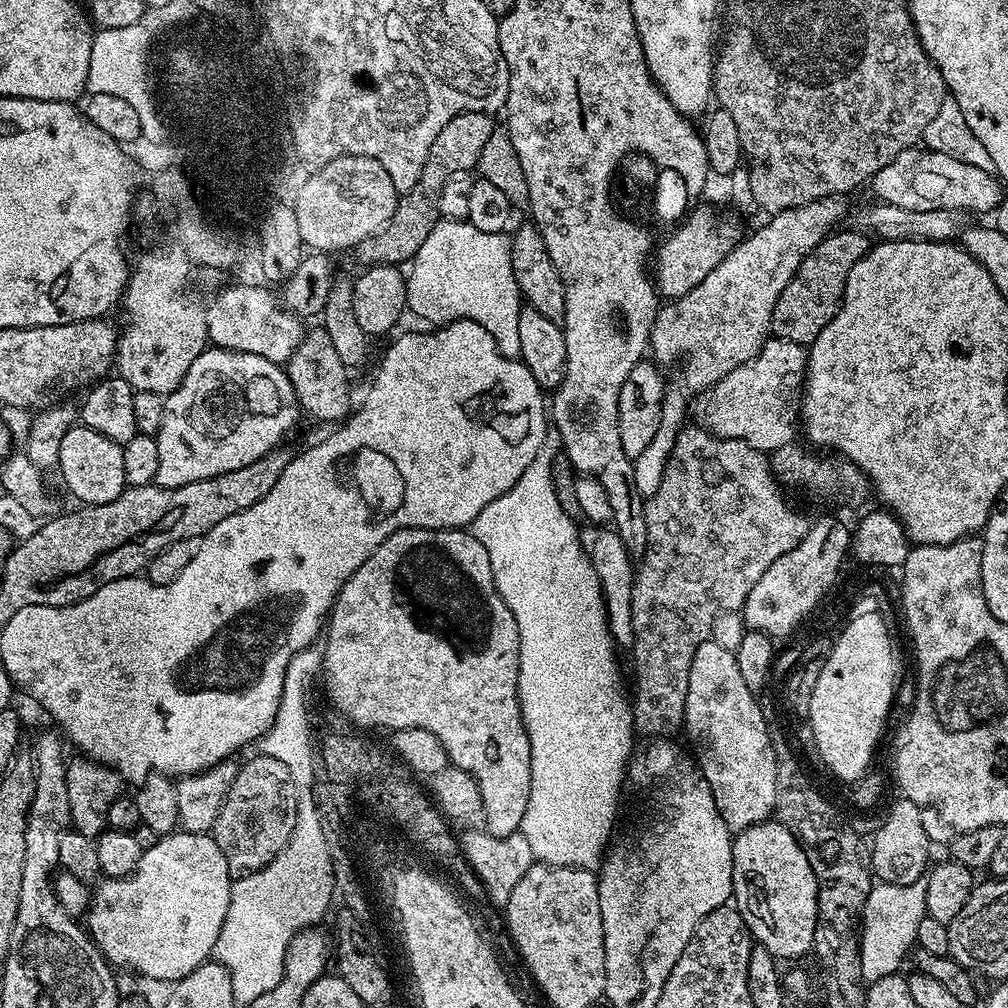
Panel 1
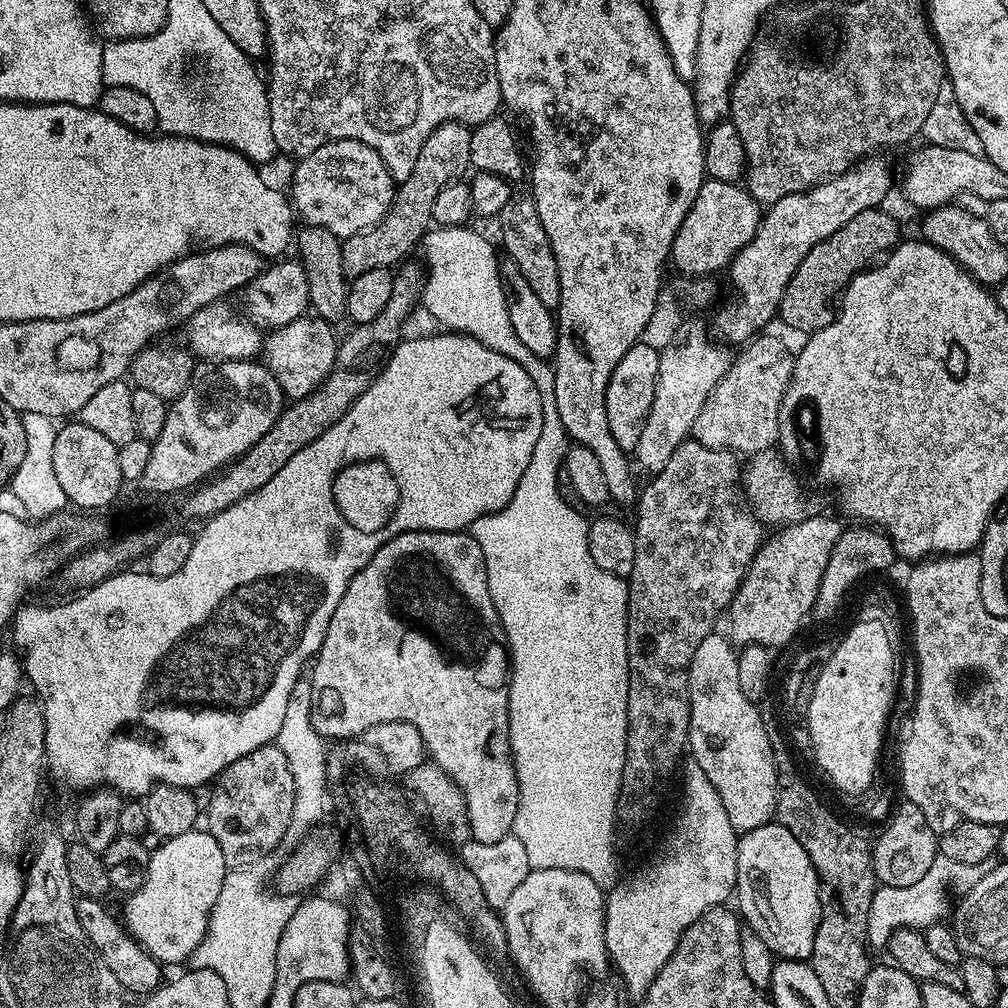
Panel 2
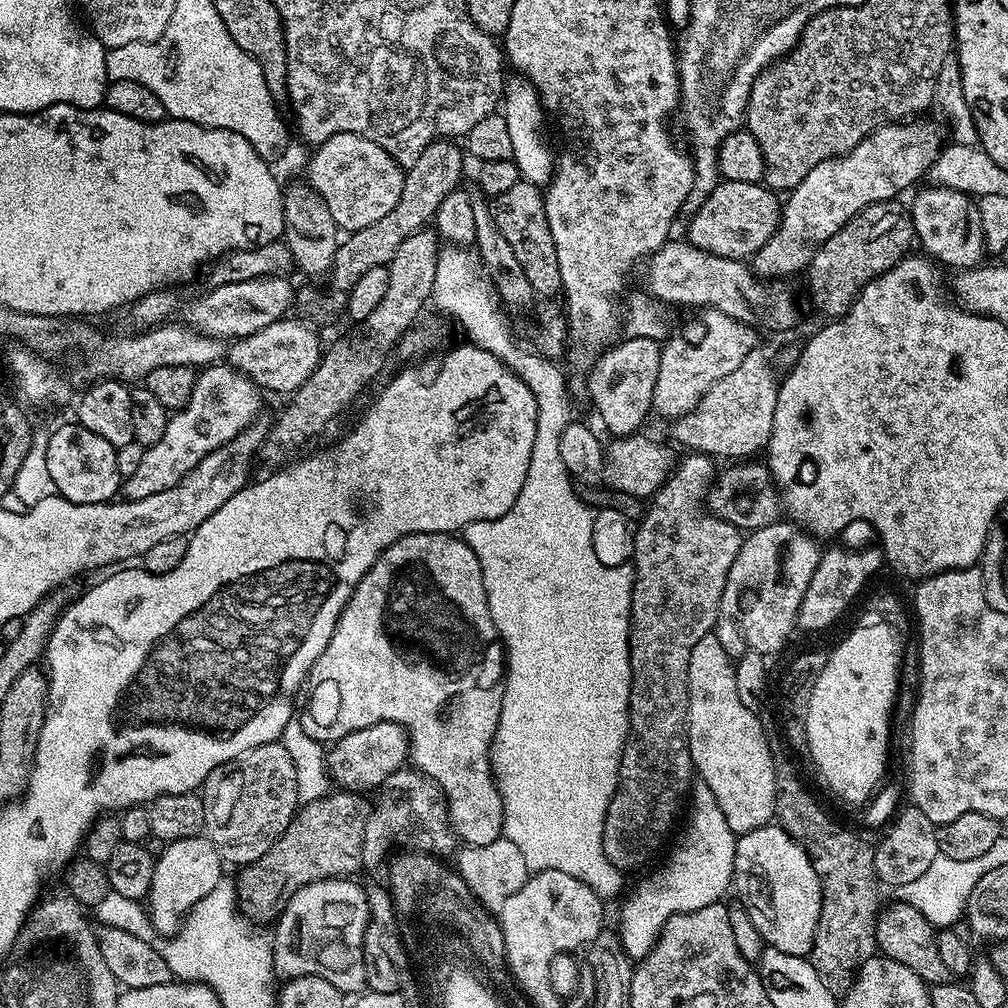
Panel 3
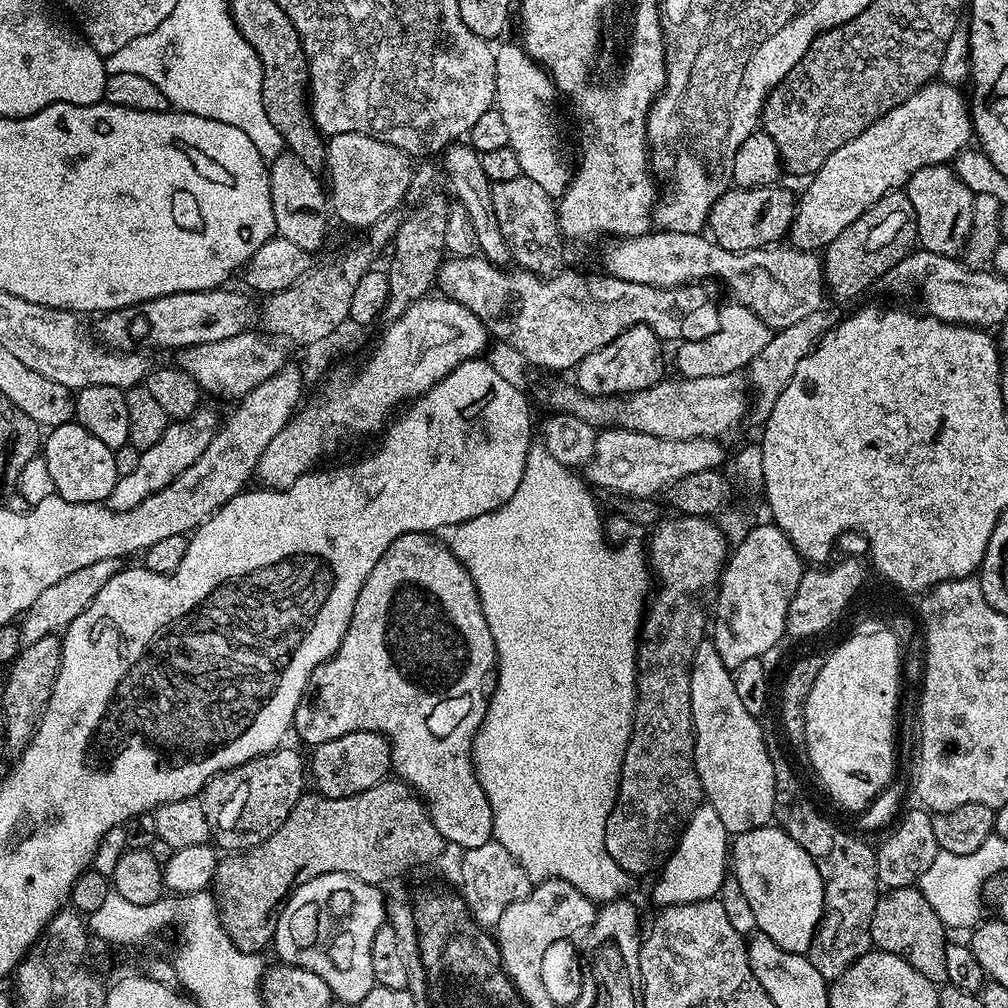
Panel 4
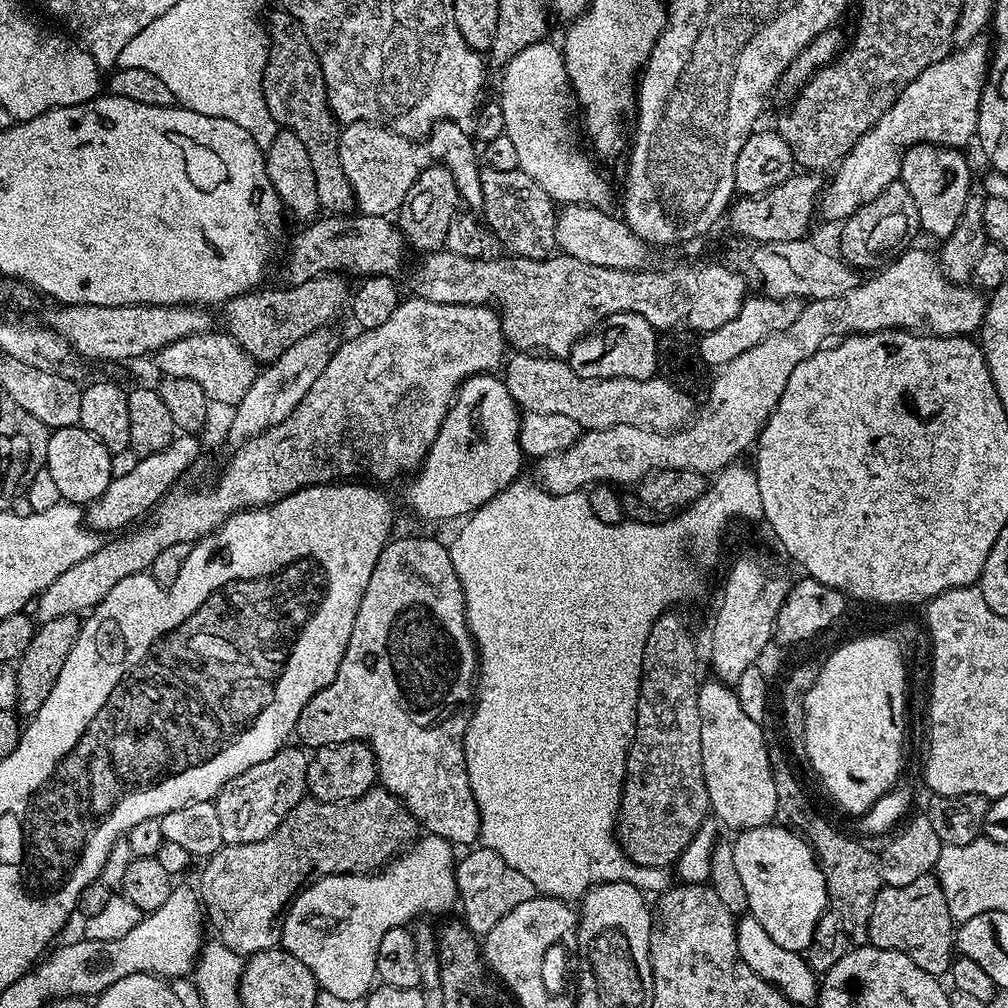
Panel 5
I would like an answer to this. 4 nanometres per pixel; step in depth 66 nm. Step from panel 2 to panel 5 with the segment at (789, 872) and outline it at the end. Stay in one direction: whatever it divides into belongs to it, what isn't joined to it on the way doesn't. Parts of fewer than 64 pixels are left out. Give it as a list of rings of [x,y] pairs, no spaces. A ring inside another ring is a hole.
[[[775,823],[767,824],[761,828],[746,828],[739,833],[740,837],[732,840],[734,850],[734,863],[738,869],[738,878],[742,878],[742,886],[746,886],[748,899],[748,912],[762,922],[766,934],[782,946],[782,950],[807,953],[814,930],[820,916],[828,906],[828,891],[826,882],[822,878],[822,870],[818,866],[816,856],[810,846],[801,836],[795,836],[790,830],[777,826]]]

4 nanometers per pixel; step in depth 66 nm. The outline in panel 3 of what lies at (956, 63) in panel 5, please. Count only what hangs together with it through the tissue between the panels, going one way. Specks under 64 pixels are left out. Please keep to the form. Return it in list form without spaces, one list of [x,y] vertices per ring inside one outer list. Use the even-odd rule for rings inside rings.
[[[924,118],[884,124],[875,128],[865,140],[858,142],[858,146],[854,146],[854,150],[850,150],[847,156],[835,156],[826,162],[818,162],[818,166],[814,166],[814,170],[810,170],[810,174],[806,174],[806,178],[802,178],[802,182],[798,182],[798,186],[787,193],[788,200],[786,196],[780,209],[778,230],[772,235],[770,242],[763,244],[755,256],[751,257],[750,264],[755,275],[764,278],[762,276],[786,276],[798,271],[801,273],[807,269],[822,242],[826,242],[826,238],[834,238],[834,234],[838,234],[838,230],[846,226],[846,222],[850,222],[854,214],[883,200],[895,201],[899,192],[906,191],[911,184],[919,185],[919,180],[929,175],[942,147],[939,130],[920,119]]]

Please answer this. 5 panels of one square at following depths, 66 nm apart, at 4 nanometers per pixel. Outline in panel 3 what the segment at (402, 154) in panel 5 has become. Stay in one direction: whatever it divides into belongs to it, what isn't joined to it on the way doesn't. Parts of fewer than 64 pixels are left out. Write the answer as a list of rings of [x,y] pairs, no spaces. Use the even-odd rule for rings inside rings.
[[[334,134],[313,152],[316,153],[308,164],[306,180],[322,198],[326,210],[330,210],[337,229],[348,234],[357,232],[394,210],[402,194],[405,169],[378,142],[358,134]]]

